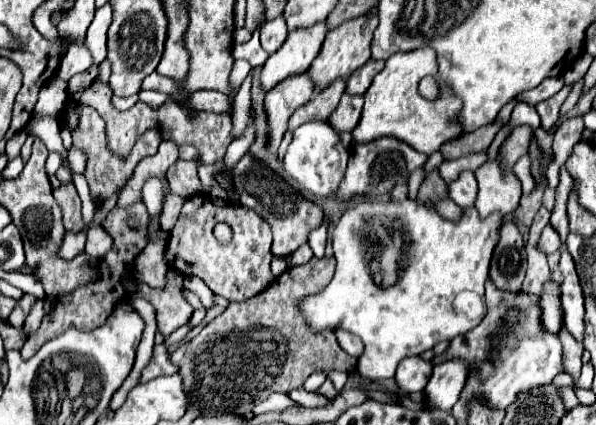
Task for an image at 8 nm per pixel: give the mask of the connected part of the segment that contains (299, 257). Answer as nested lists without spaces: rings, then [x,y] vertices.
[[[303,244],[303,248],[299,248],[299,252],[295,252],[293,256],[287,258],[287,264],[289,266],[301,266],[301,264],[307,264],[311,258],[313,258],[313,252],[311,252],[309,244]]]

